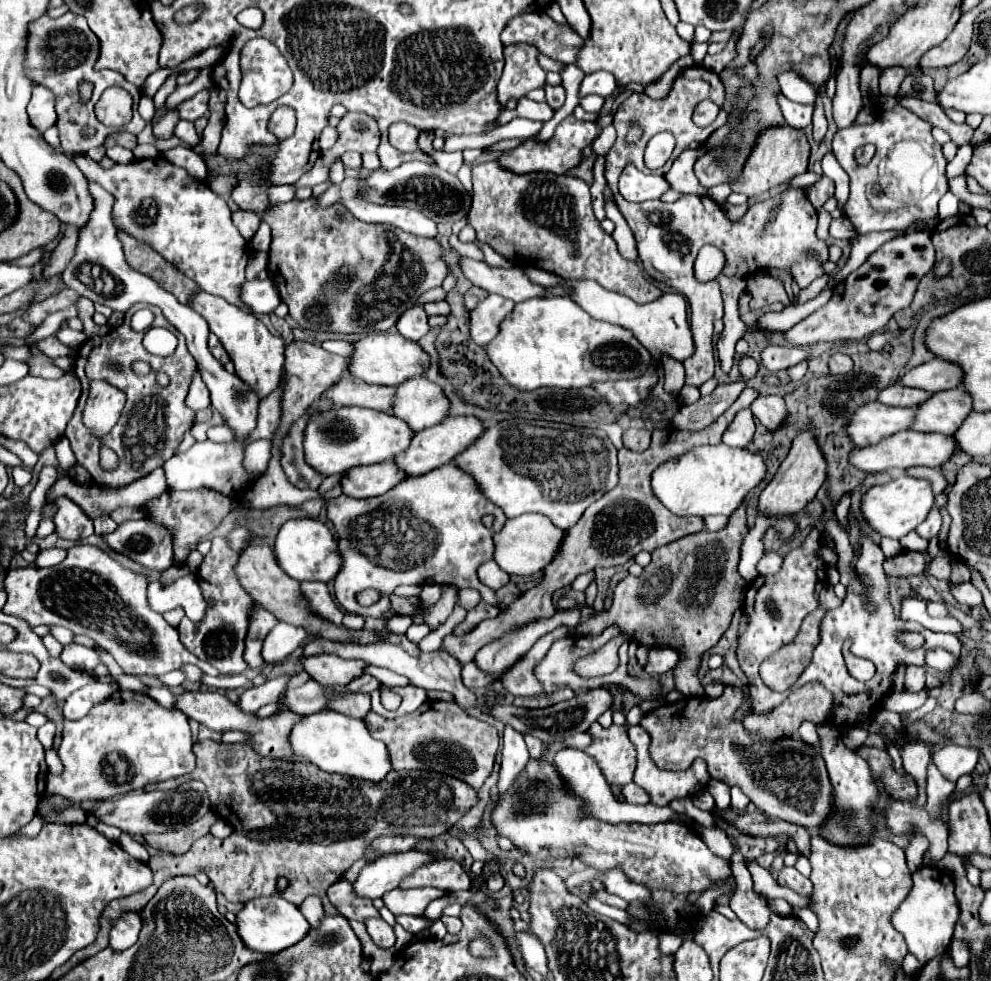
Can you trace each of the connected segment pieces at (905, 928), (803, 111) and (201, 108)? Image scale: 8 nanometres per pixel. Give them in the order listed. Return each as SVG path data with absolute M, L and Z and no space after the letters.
M920 867L912 875L912 881L914 881L914 885L912 885L910 893L906 895L902 905L898 905L898 909L892 913L892 925L904 935L904 939L908 943L908 951L922 965L926 965L934 957L946 953L946 949L952 941L952 933L954 933L954 925L958 921L960 909L958 909L958 901L954 897L952 877L946 871L942 871L938 867Z
M778 93L778 105L782 109L782 115L790 127L804 129L812 123L812 105L798 105L788 101L782 93Z
M203 89L188 99L188 101L184 101L182 105L178 105L176 109L178 109L180 119L196 121L196 119L200 119L202 115L206 115L206 113L208 113L209 94L209 89Z

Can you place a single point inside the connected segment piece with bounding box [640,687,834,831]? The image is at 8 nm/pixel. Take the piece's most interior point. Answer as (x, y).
(787, 779)

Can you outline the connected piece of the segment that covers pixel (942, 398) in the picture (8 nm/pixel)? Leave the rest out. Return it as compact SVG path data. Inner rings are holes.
M964 389L938 391L916 407L912 431L952 435L972 411L972 399Z

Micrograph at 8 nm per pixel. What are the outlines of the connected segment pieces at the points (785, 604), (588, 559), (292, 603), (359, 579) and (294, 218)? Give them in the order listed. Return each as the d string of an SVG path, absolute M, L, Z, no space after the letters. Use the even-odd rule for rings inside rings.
M812 529L812 533L806 537L806 541L790 551L784 557L784 565L780 569L780 573L770 575L770 577L756 577L744 597L744 615L748 619L746 629L740 633L738 637L738 645L736 645L736 657L738 663L742 667L742 671L748 675L748 685L750 685L750 699L752 699L752 713L762 713L766 709L772 709L774 705L778 705L784 697L788 697L786 693L776 693L770 687L766 687L758 675L758 667L760 663L770 657L774 651L778 651L782 645L786 645L788 641L794 639L796 631L800 629L802 619L812 613L818 607L818 593L816 587L820 583L820 579L824 579L824 563L816 557L816 549L820 547L820 531ZM772 599L778 605L780 611L780 619L774 621L770 611L766 609L766 601Z
M746 387L740 397L732 403L732 407L722 413L714 423L710 423L708 427L704 427L702 431L684 431L684 429L654 429L652 433L652 445L642 451L630 451L630 449L620 449L618 451L618 485L614 489L610 489L602 499L594 501L586 513L578 519L578 523L574 527L570 527L566 531L566 537L562 541L562 547L558 547L558 557L554 561L550 561L550 565L544 569L544 579L540 585L528 589L526 593L522 593L514 603L508 605L508 609L498 615L496 619L486 619L480 625L476 625L470 633L458 637L454 633L446 635L442 641L442 651L450 653L452 657L456 657L456 661L460 661L462 665L468 661L474 661L474 655L478 653L478 649L482 645L486 645L492 639L498 639L500 635L504 635L506 631L514 629L514 625L524 625L526 621L532 619L540 619L540 617L550 617L556 609L552 603L552 595L556 589L562 589L566 585L570 585L580 573L598 569L598 567L616 567L616 565L624 565L628 561L634 559L636 553L640 553L642 549L646 551L654 551L656 547L662 547L666 543L672 543L680 537L686 537L690 533L698 533L702 531L702 517L678 517L674 513L670 513L652 493L650 489L650 475L652 471L664 463L666 459L686 453L698 445L718 445L722 443L722 433L728 429L728 425L732 423L734 415L740 409L750 407L750 403L758 397L758 389Z
M254 537L254 545L248 545L248 549L244 549L238 557L238 563L234 565L236 577L240 581L240 585L250 593L250 597L254 597L254 601L258 605L262 605L264 609L268 609L270 613L276 615L276 619L292 623L292 625L300 625L306 627L310 631L310 635L320 635L324 639L330 641L358 641L358 643L372 643L378 641L376 633L364 633L364 631L356 631L354 637L350 635L348 629L344 629L342 625L332 625L328 621L322 621L320 617L314 617L304 605L302 609L296 609L296 603L300 599L300 583L294 581L292 577L288 577L276 563L272 547L270 547L270 539L268 537Z
M454 463L442 465L430 473L418 475L418 477L406 477L396 487L392 487L388 493L380 497L368 497L368 499L350 499L346 495L326 499L326 511L328 519L332 521L338 537L338 547L342 551L342 569L334 583L334 593L338 603L342 603L342 609L348 613L358 615L372 615L382 619L390 612L390 593L398 585L424 585L424 583L442 583L442 585L456 585L462 587L474 587L482 593L482 599L489 605L498 607L496 592L478 581L476 567L488 559L492 559L492 535L504 527L506 515L502 509L498 509L494 503L490 503L476 487L474 479L458 469ZM484 515L494 517L494 525L488 529L482 523ZM364 589L376 589L382 593L382 597L376 603L362 607L356 599L356 593Z
M314 199L288 201L264 213L264 221L272 229L268 275L280 291L282 301L290 307L290 317L304 329L356 333L388 331L398 317L416 305L418 297L434 287L442 287L448 275L444 249L436 239L416 237L384 223L364 223L350 213L338 217L338 205L316 209Z

